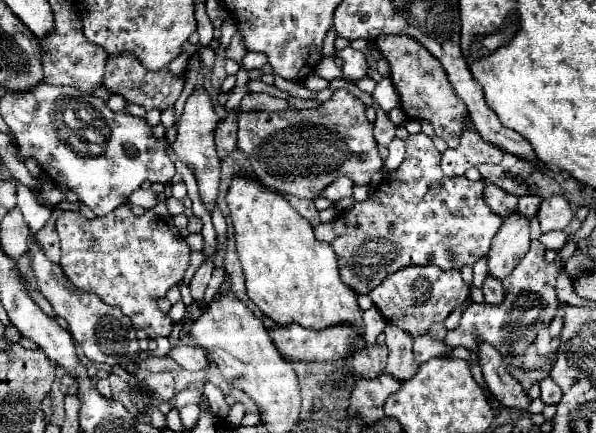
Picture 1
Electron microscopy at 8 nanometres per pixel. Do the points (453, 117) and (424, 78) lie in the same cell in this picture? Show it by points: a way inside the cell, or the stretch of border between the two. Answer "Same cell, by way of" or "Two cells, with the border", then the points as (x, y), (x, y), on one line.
Same cell, by way of (438, 98)

